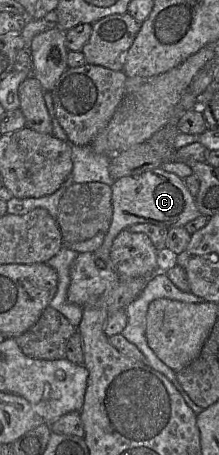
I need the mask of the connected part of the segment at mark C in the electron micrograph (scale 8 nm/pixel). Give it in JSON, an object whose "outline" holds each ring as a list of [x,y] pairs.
{"outline":[[[160,167],[139,175],[124,176],[111,186],[113,214],[110,227],[105,233],[102,245],[94,254],[99,268],[108,267],[110,249],[115,237],[123,230],[137,223],[148,223],[166,228],[184,227],[188,222],[201,215],[195,197],[191,195],[184,181],[174,173]]]}

